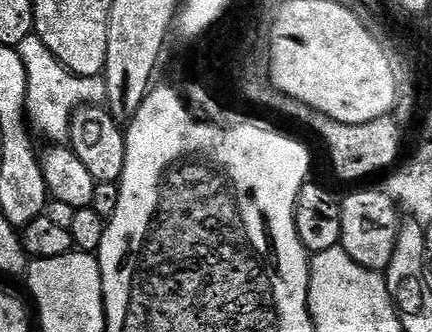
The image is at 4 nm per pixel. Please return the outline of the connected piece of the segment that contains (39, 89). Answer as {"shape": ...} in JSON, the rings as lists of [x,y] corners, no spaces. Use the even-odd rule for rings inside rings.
{"shape":[[[30,33],[26,40],[19,44],[19,52],[22,56],[22,64],[26,64],[26,80],[28,81],[28,108],[27,117],[31,123],[41,130],[49,143],[64,144],[69,141],[71,132],[71,120],[76,110],[84,106],[100,106],[106,99],[106,84],[103,77],[87,78],[78,76],[67,70],[61,62],[42,44],[42,40]]]}

